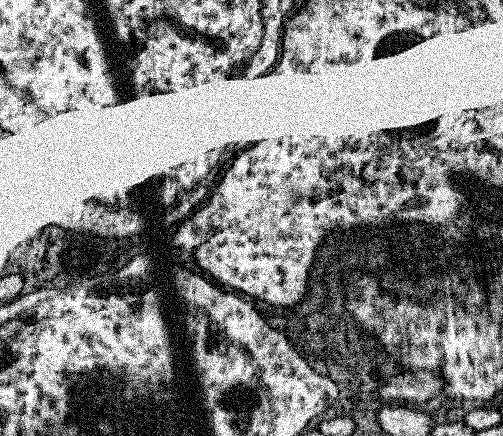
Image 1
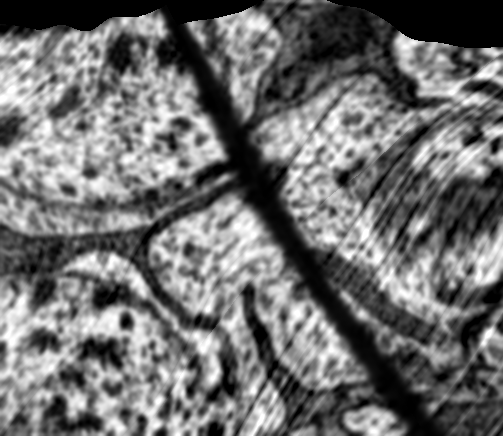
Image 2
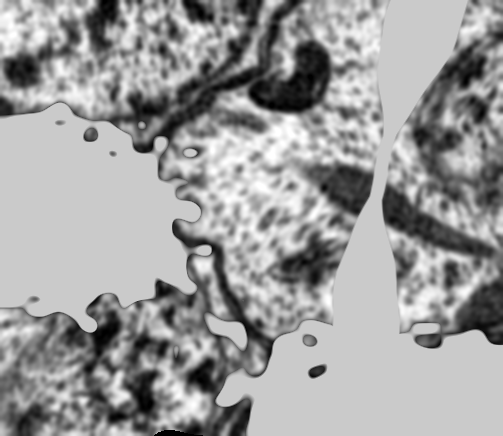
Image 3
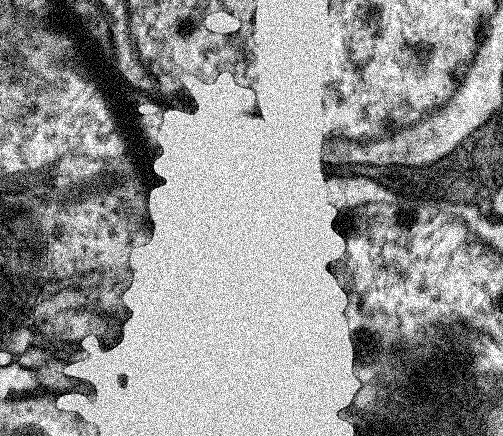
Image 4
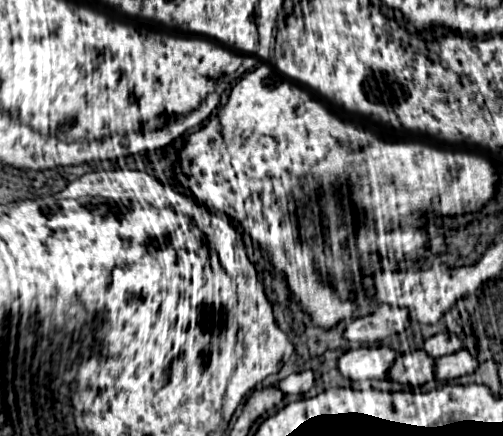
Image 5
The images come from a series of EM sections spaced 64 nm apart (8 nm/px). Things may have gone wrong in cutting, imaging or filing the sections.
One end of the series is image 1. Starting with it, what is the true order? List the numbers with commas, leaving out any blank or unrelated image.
1, 5, 4, 2, 3

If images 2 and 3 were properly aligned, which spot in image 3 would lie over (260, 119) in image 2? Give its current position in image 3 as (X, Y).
(300, 1)

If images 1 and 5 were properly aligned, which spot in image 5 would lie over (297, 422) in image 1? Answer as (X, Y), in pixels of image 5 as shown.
(252, 377)

